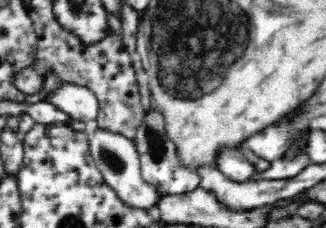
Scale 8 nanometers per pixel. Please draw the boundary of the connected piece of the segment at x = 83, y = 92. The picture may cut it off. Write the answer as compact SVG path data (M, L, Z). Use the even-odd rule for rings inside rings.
M66 81L56 94L48 98L47 102L55 104L68 116L80 122L97 120L99 113L99 103L94 92L84 86L77 86Z

